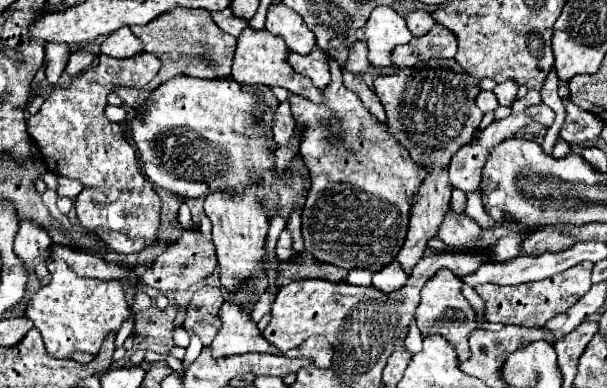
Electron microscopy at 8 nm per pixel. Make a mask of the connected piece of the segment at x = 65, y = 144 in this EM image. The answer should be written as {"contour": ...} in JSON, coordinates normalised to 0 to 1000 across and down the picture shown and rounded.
{"contour":[[[234,134],[221,149],[181,149],[165,144],[165,165],[152,170],[135,186],[125,206],[119,206],[112,222],[89,227],[63,294],[49,299],[43,314],[46,351],[59,366],[66,381],[76,433],[96,454],[122,459],[135,469],[135,495],[125,510],[125,552],[138,588],[181,588],[165,598],[165,613],[198,655],[227,655],[234,639],[250,634],[264,619],[264,505],[254,495],[250,474],[234,454],[231,423],[227,423],[227,392],[221,371],[214,371],[201,351],[201,330],[194,320],[185,320],[171,299],[171,278],[178,273],[178,242],[185,242],[191,227],[214,222],[214,227],[237,227],[264,180],[264,149]]]}

